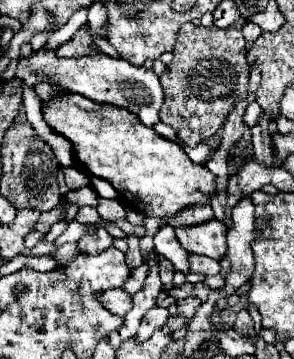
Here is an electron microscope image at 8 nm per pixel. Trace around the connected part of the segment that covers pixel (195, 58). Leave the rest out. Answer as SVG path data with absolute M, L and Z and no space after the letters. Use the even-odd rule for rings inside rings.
M186 22L178 30L174 58L166 72L160 76L164 88L164 103L160 110L160 121L176 128L180 140L186 146L196 146L200 140L214 136L234 104L246 98L250 64L246 60L246 40L242 30L230 28L204 28L200 24ZM191 99L192 103L188 103ZM196 109L198 114L190 114Z

